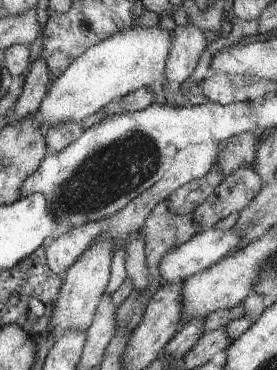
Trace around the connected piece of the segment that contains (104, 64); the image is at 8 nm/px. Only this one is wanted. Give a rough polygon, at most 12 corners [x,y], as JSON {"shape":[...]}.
{"shape":[[136,24],[56,77],[38,114],[80,123],[141,88],[160,96],[171,32]]}

